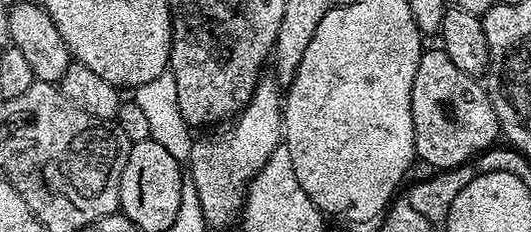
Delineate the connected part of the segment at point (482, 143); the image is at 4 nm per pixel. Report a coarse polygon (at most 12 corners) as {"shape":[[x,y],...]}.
{"shape":[[445,50],[411,87],[416,156],[472,162],[499,137],[484,84]]}

